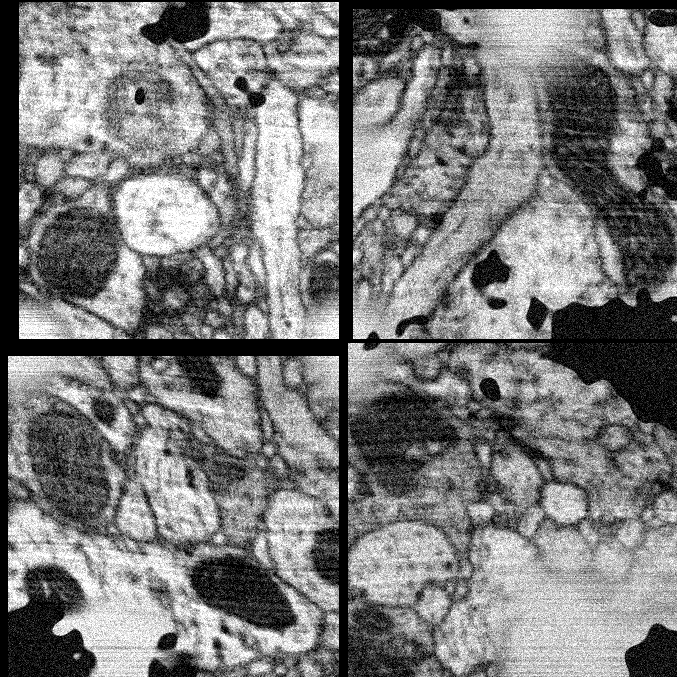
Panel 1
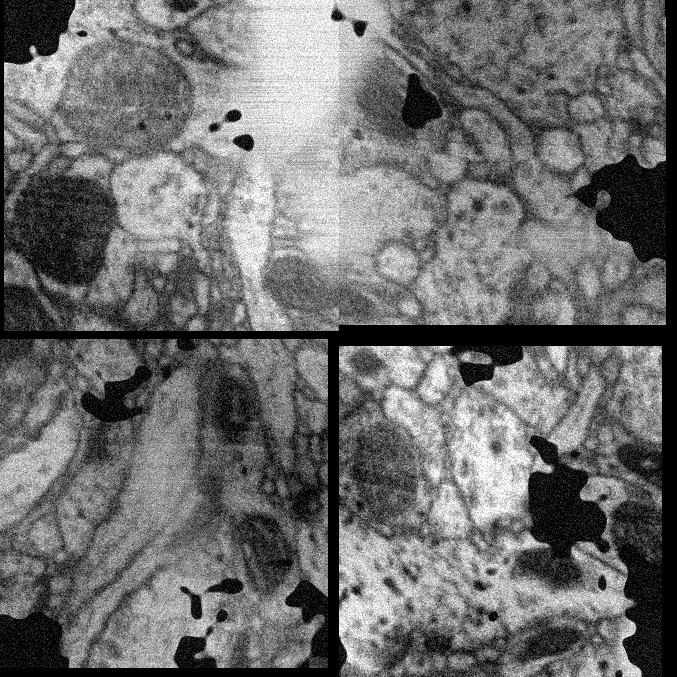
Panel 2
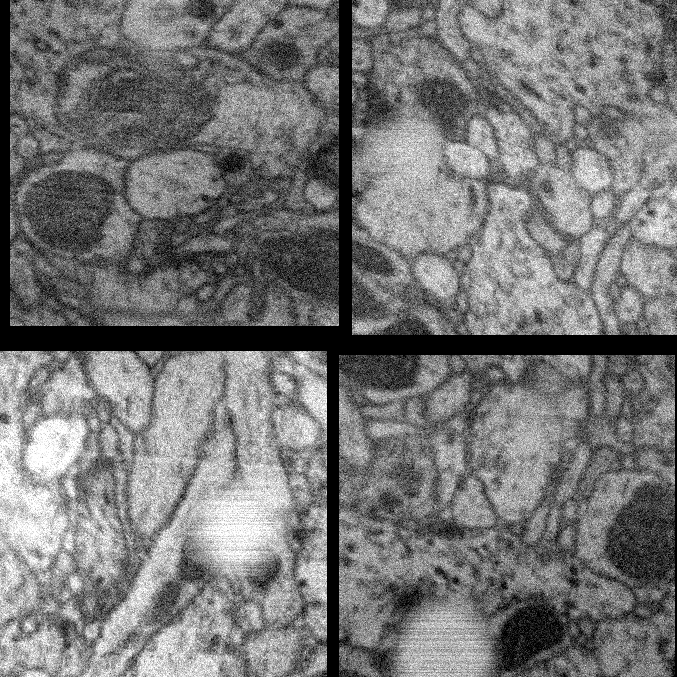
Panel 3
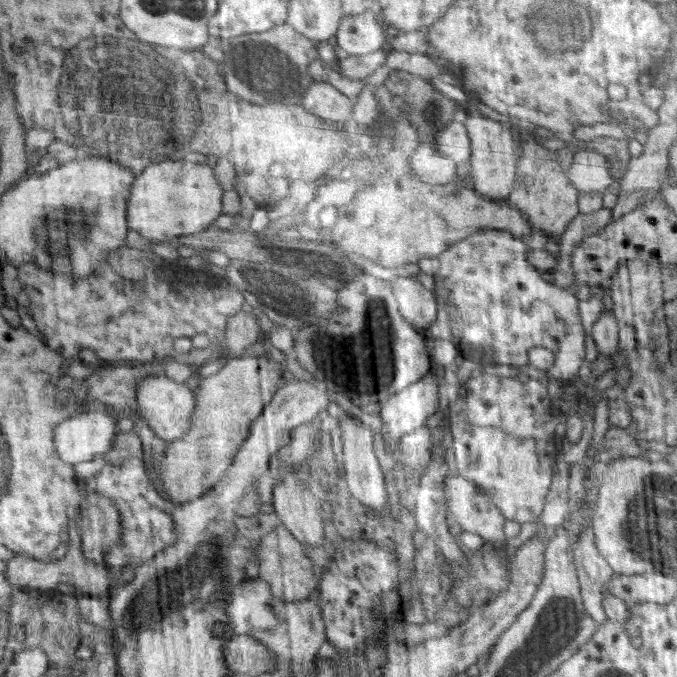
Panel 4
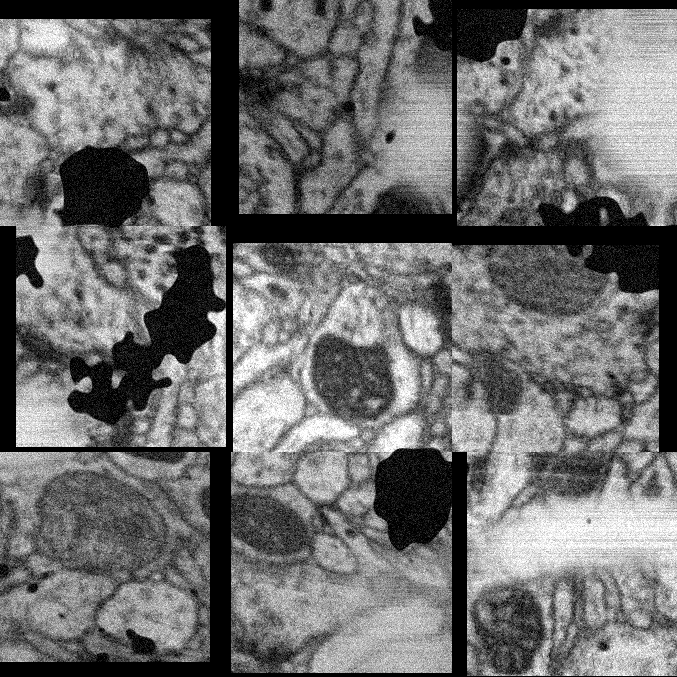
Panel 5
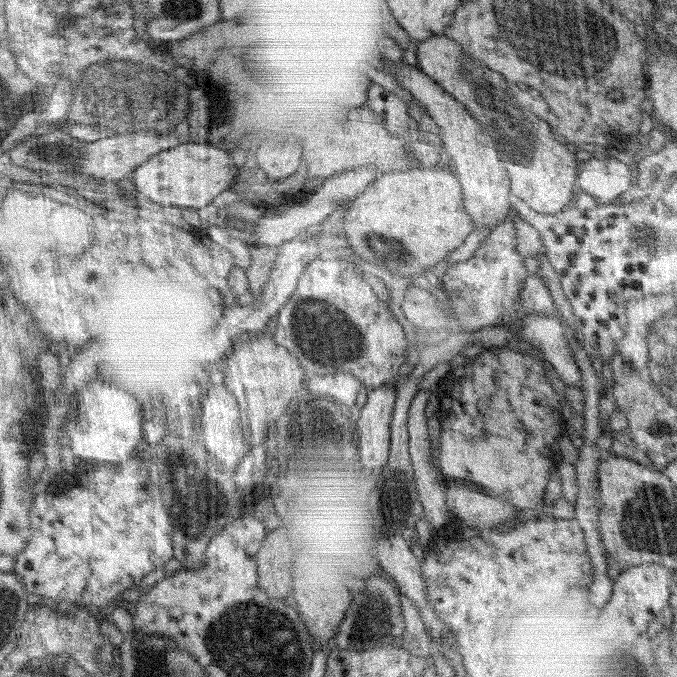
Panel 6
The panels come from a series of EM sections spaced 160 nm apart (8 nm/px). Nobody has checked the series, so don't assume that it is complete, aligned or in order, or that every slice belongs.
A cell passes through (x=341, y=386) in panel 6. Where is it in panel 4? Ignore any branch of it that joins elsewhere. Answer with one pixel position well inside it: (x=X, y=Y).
(x=170, y=582)

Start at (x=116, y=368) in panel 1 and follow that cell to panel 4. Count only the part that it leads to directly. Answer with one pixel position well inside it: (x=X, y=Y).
(x=406, y=412)

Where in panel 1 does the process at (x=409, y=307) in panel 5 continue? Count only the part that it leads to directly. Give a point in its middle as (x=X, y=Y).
(x=434, y=603)

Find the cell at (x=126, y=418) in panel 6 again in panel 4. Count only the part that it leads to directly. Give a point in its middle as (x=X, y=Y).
(x=80, y=438)

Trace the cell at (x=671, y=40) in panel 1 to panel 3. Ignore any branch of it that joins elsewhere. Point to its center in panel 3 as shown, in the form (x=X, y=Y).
(x=316, y=395)

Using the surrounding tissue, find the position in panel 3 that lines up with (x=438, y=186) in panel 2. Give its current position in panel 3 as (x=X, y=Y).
(x=473, y=183)

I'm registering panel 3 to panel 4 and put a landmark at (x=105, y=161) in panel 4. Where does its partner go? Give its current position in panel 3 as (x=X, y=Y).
(x=109, y=150)

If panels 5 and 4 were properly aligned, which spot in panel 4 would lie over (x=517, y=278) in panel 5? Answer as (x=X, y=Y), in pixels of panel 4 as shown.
(x=532, y=34)

